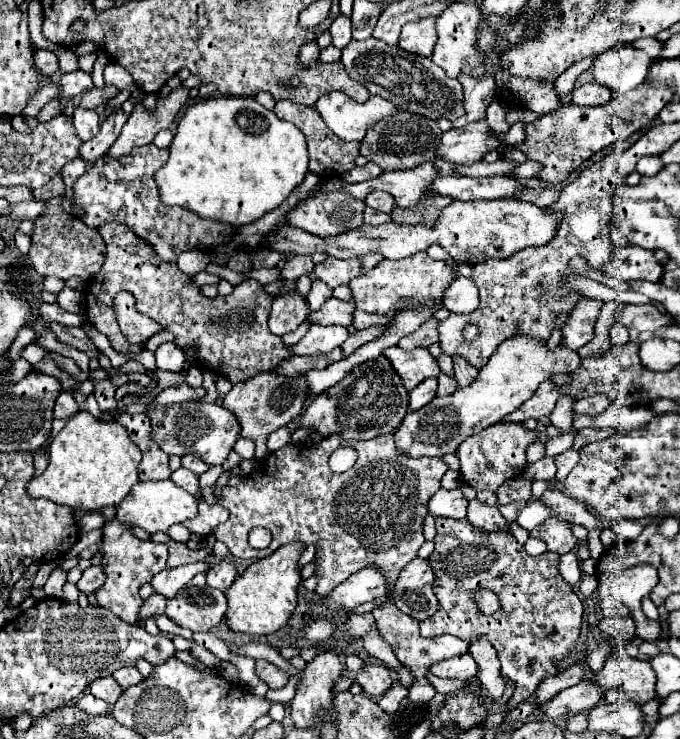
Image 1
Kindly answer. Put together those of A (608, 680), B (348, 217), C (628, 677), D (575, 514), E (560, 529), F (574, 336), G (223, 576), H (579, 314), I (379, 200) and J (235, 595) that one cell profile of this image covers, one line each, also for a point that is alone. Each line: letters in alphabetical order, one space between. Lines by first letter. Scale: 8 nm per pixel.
A C
B
D
E
F H
G
I
J

